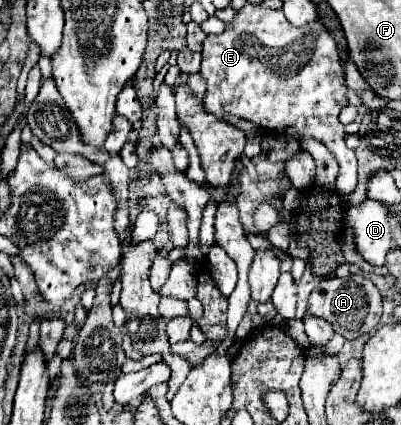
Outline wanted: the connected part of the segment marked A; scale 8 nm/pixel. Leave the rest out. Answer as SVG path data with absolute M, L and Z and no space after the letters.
M351 274L347 278L325 278L311 292L307 302L307 314L327 320L337 334L341 334L347 340L353 340L365 332L371 332L379 324L381 294L377 286L361 274Z

